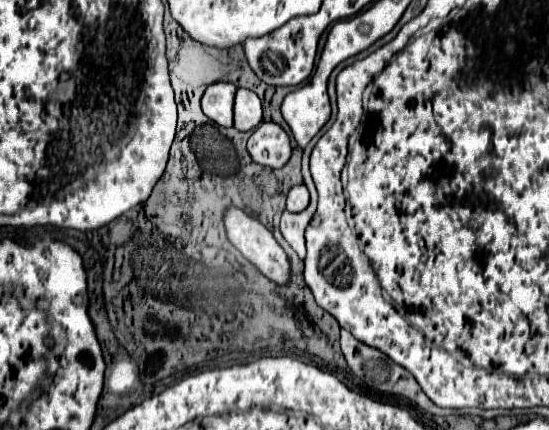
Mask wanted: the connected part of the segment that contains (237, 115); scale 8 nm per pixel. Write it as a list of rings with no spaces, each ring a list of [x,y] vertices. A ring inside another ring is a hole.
[[[238,88],[236,104],[234,104],[234,128],[240,132],[248,132],[256,128],[262,120],[262,102],[260,98],[246,88]]]

